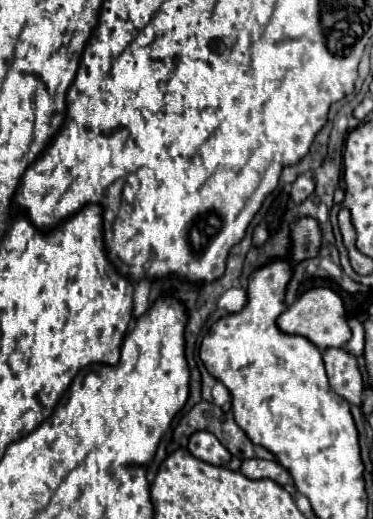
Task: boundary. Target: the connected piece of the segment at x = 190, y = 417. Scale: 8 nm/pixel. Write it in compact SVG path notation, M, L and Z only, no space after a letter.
M209 401L197 403L187 415L181 417L179 425L173 431L173 441L181 447L187 447L189 437L197 431L213 433L221 441L221 445L225 445L229 453L239 459L273 459L267 449L249 441L247 433L235 423L233 413L223 413L221 407Z

